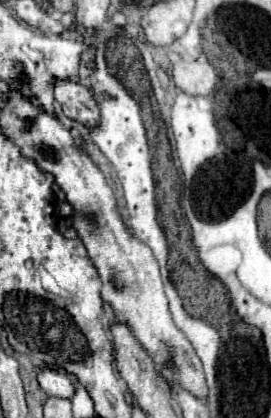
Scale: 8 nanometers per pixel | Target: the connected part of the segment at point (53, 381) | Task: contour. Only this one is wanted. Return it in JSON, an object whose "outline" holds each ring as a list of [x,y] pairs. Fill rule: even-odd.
{"outline":[[[38,369],[38,383],[50,397],[62,397],[70,399],[74,395],[74,383],[66,373],[50,371],[50,369]]]}

